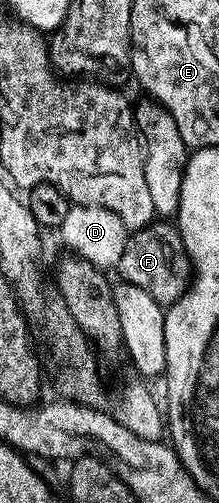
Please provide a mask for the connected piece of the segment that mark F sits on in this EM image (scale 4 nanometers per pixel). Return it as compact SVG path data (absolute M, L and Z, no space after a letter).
M153 221L140 231L131 232L114 271L123 282L138 285L138 289L150 293L165 309L184 296L194 278L192 258L186 253L179 230L168 221Z

